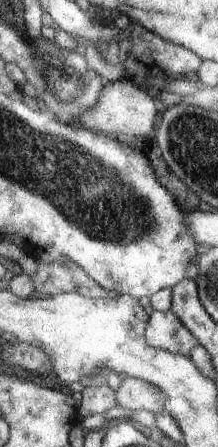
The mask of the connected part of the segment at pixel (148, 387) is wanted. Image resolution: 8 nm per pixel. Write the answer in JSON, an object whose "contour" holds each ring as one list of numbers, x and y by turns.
{"contour":[[124,376,121,385,113,391,115,404,126,410,148,410,153,414,164,412,165,393,142,379]]}

